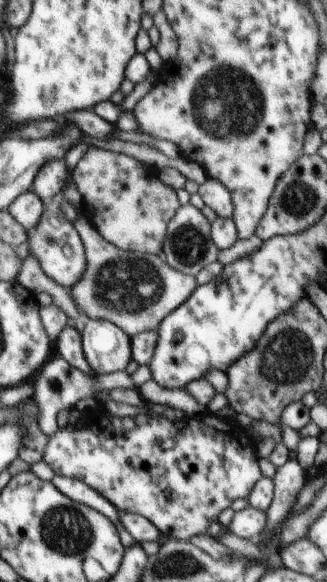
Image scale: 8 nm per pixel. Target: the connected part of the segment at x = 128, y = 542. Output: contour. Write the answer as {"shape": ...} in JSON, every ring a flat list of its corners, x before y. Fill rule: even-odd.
{"shape":[[55,475,51,482,54,484,56,490,64,494,67,498,84,504,84,506,88,506,88,508,98,510,100,514,108,518,108,520,112,522,112,526,118,530,118,536,124,549,134,546,134,538,130,535,130,532,124,528,124,524,120,523,117,508,102,496,100,492,97,492,94,488,91,488,78,479,62,477,61,475]]}

